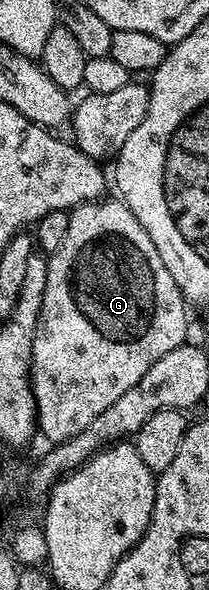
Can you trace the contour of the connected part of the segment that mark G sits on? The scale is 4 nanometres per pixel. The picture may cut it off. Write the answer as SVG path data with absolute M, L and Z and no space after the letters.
M119 199L107 200L88 201L70 210L69 227L65 231L65 243L61 243L61 247L56 253L50 254L47 262L49 280L45 282L45 299L41 303L39 326L35 329L33 351L31 352L31 390L35 396L37 429L41 437L43 433L47 443L68 441L73 439L73 435L81 435L81 431L85 431L85 427L89 427L89 423L93 423L93 419L97 419L97 415L101 415L101 411L105 411L105 407L113 407L113 403L117 403L117 399L121 399L121 395L125 395L125 391L129 391L129 387L133 387L133 383L137 383L137 379L141 379L141 375L145 375L145 371L149 371L149 367L153 367L153 363L157 363L157 359L161 359L161 355L169 355L169 351L184 344L185 327L189 320L189 313L187 313L189 306L183 300L177 283L173 283L173 275L169 275L165 263L161 263L161 255L157 255L157 247L153 247L153 239L149 239L145 227L141 227L141 223L137 223L137 219L129 211L129 207Z

